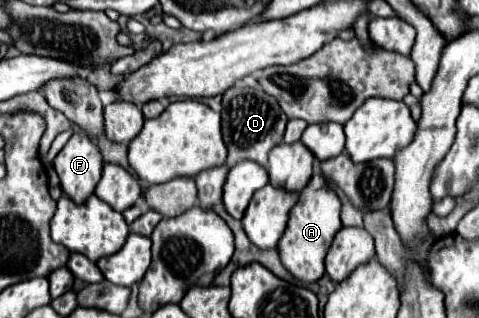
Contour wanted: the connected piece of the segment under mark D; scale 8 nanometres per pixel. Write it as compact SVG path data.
M233 85L223 93L223 111L221 111L221 129L225 145L229 147L229 159L227 165L233 167L243 159L251 159L263 167L267 167L267 155L269 151L283 141L287 125L287 115L281 111L279 103L263 93L261 89L251 87L239 87Z

